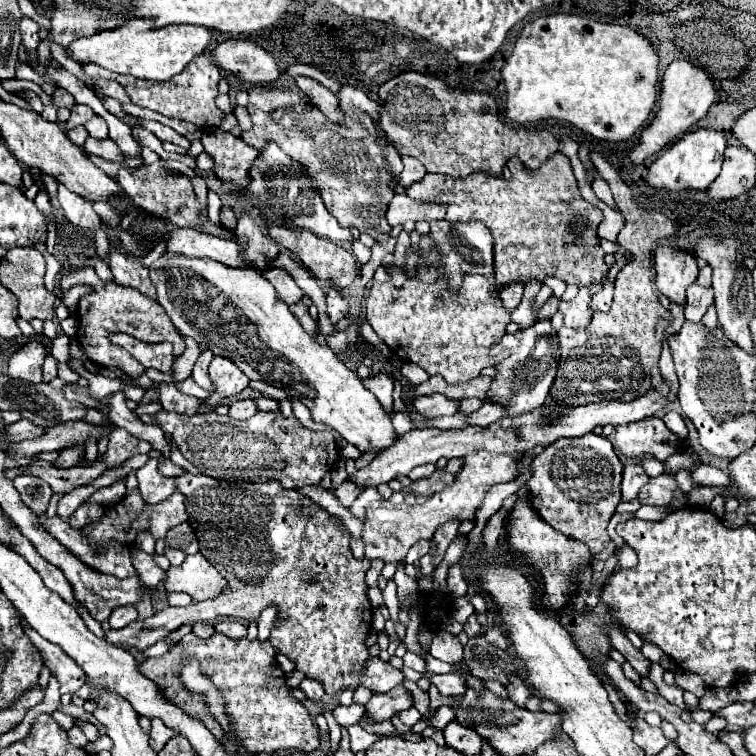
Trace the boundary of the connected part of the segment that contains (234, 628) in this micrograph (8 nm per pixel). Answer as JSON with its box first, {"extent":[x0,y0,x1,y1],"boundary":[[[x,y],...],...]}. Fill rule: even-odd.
{"extent":[215,620,247,640],"boundary":[[[223,620],[223,622],[217,622],[217,624],[215,624],[215,630],[217,630],[219,634],[225,634],[225,636],[233,638],[233,640],[241,640],[241,638],[247,636],[247,628],[245,628],[243,624],[235,622],[235,620]]]}

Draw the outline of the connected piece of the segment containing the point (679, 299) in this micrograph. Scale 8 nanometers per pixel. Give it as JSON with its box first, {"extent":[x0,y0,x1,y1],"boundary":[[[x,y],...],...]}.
{"extent":[655,246,699,304],"boundary":[[[659,246],[655,252],[655,270],[657,270],[657,288],[673,304],[687,304],[687,288],[697,280],[699,266],[695,256],[673,250],[671,246]]]}

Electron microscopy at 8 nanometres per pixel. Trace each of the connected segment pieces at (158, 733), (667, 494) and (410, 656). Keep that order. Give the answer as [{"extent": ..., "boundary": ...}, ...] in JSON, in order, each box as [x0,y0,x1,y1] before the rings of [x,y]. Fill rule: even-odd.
[{"extent":[149,720,177,752],"boundary":[[[151,720],[151,732],[149,732],[149,744],[155,752],[159,752],[171,738],[175,738],[177,732],[169,726],[165,726],[161,720]]]},{"extent":[639,474,677,506],"boundary":[[[661,474],[657,478],[651,478],[647,486],[639,492],[641,504],[653,504],[653,506],[669,506],[673,500],[673,492],[677,490],[677,480],[669,474]]]},{"extent":[402,652,426,675],"boundary":[[[407,652],[402,659],[404,666],[409,667],[423,675],[425,674],[426,672],[425,661],[420,656],[412,652]]]}]

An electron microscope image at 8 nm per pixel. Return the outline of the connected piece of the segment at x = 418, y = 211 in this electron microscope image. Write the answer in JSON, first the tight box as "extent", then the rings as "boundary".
{"extent":[387,194,445,226],"boundary":[[[395,194],[387,206],[387,222],[391,226],[403,226],[407,220],[443,220],[445,210],[445,204],[425,204],[419,200],[411,200],[405,194]]]}

